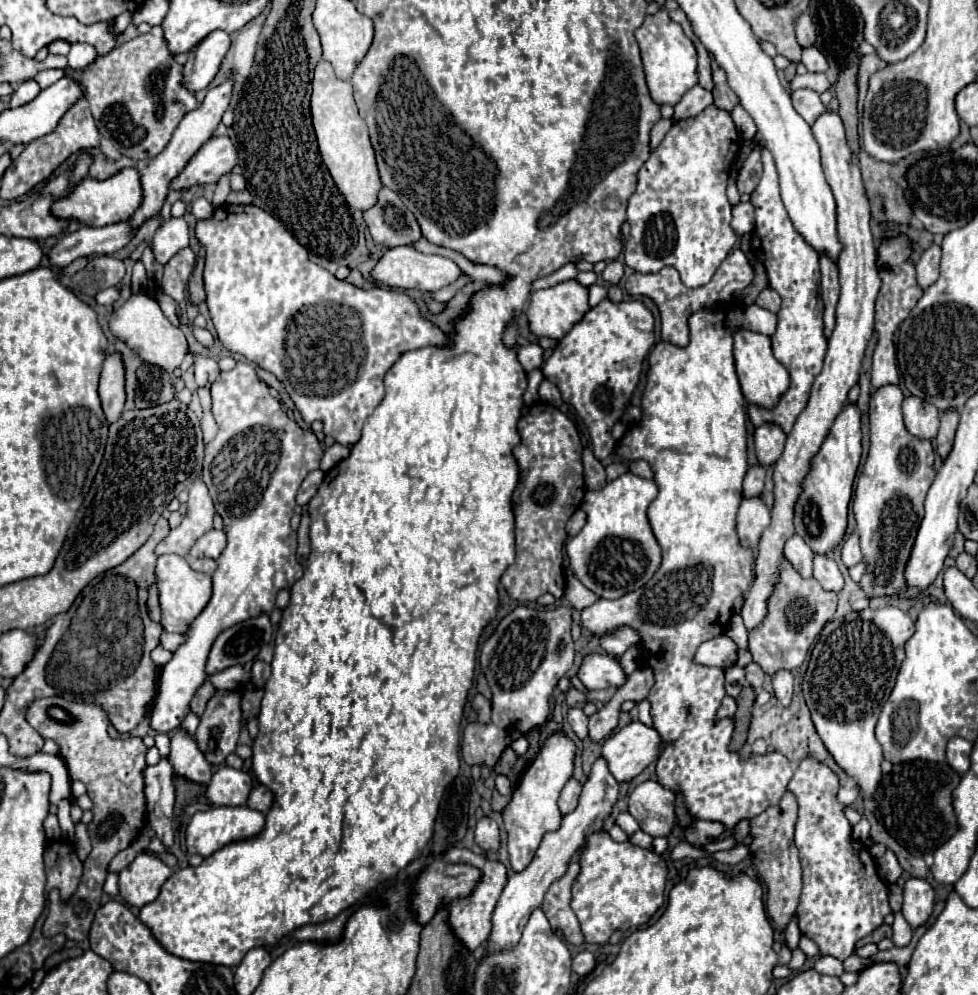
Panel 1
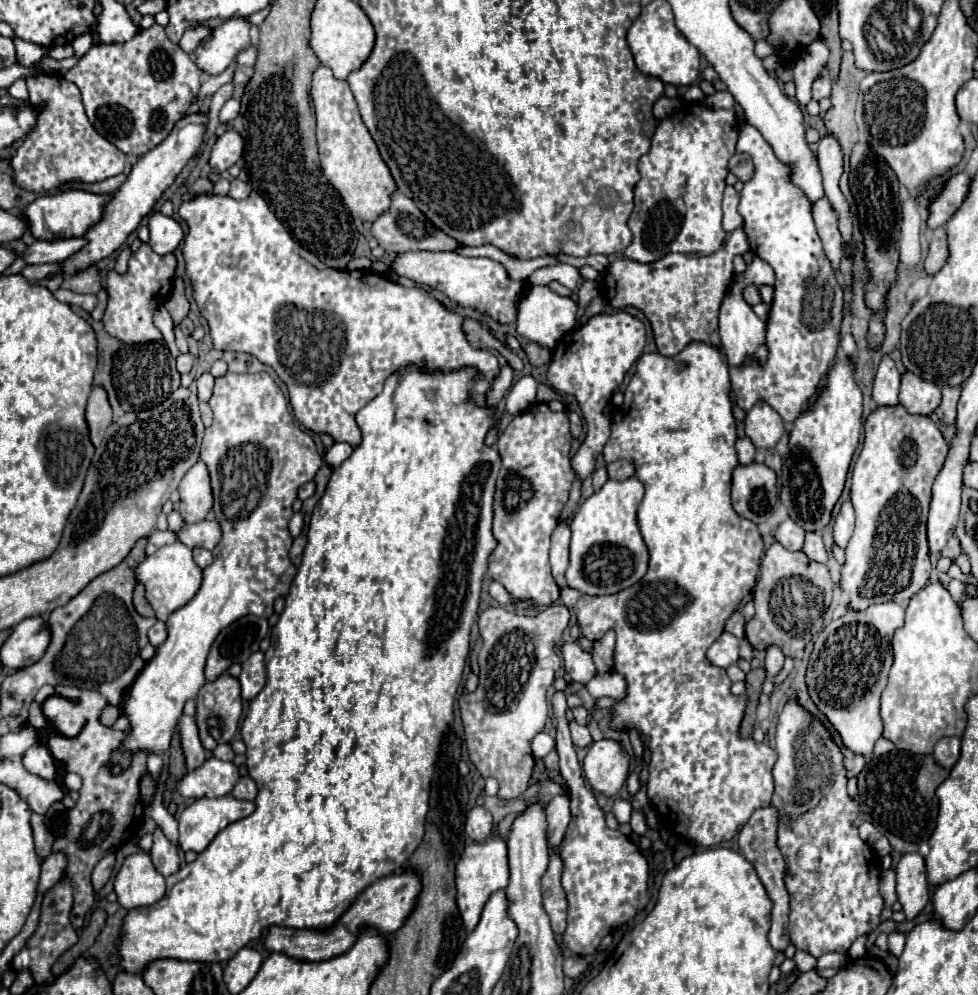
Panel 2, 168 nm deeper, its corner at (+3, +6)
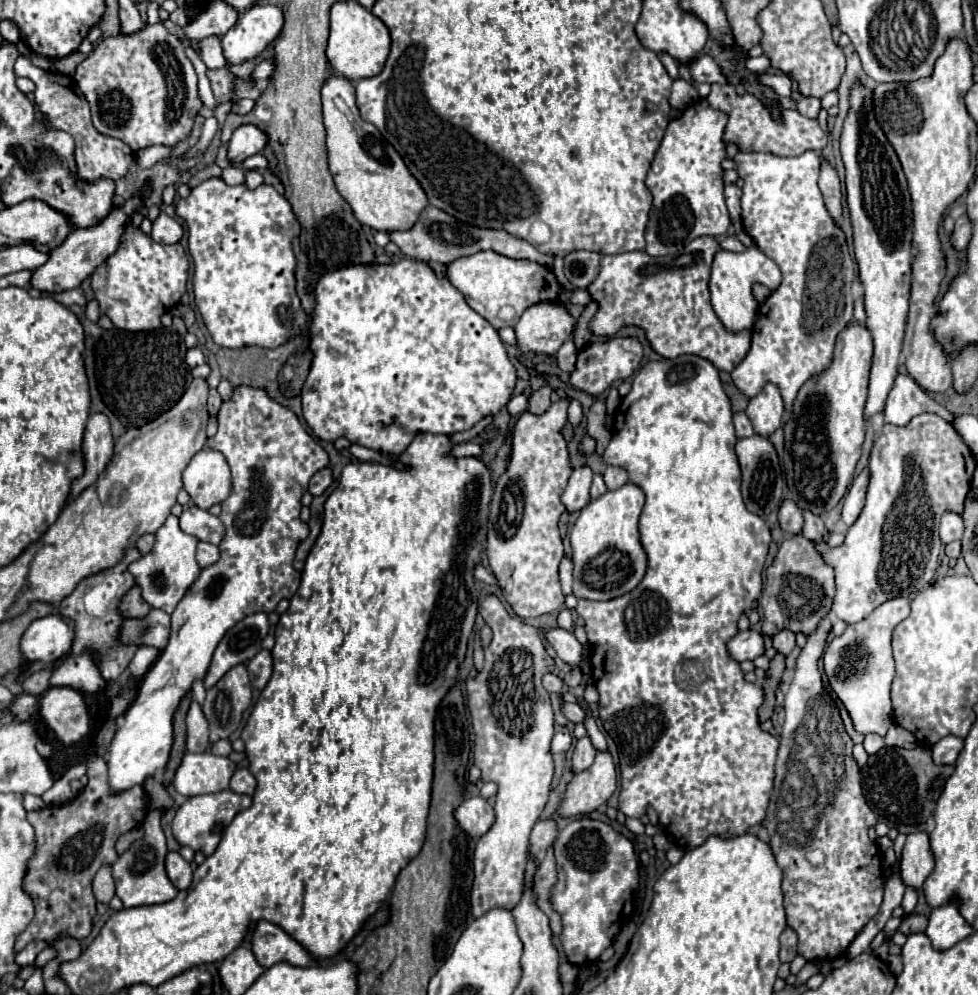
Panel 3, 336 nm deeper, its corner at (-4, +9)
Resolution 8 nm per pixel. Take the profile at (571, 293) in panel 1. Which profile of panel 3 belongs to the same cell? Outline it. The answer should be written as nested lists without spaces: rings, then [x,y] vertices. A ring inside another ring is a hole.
[[[532,305],[514,327],[516,345],[522,353],[554,355],[572,335],[572,329],[574,319],[564,305]]]

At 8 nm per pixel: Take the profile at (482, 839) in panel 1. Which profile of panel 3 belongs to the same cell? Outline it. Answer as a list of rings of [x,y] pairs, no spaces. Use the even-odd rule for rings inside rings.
[[[470,797],[470,799],[464,799],[458,805],[458,809],[454,811],[454,817],[456,817],[458,825],[470,837],[478,839],[494,823],[494,809],[492,809],[492,805],[486,799],[482,799],[482,797]]]

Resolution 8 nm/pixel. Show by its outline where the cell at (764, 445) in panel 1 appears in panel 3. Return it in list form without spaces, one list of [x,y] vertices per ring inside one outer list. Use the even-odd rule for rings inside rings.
[[[766,383],[764,389],[750,399],[746,407],[746,415],[752,421],[752,427],[756,433],[762,433],[768,437],[782,425],[782,397],[778,393],[778,387],[774,383]]]

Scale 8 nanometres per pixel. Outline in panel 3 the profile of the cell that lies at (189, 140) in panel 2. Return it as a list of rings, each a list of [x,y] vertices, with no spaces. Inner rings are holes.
[[[128,199],[124,205],[116,207],[96,227],[90,227],[90,229],[74,229],[60,247],[56,247],[56,249],[52,249],[48,253],[48,261],[44,265],[40,265],[38,269],[32,271],[30,287],[32,289],[38,289],[42,293],[60,293],[60,291],[68,291],[68,289],[80,287],[84,283],[84,279],[88,279],[94,273],[94,269],[106,257],[110,257],[118,249],[120,239],[122,239],[122,233],[124,233],[124,227],[126,227],[128,219],[134,215],[134,211],[138,211],[138,209],[140,209],[140,199]]]

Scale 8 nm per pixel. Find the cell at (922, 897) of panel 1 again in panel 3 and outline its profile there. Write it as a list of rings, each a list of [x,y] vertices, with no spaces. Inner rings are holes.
[[[924,831],[910,833],[906,837],[900,869],[902,869],[902,881],[906,885],[914,889],[922,889],[922,881],[934,869],[934,855],[928,843],[928,835]]]

